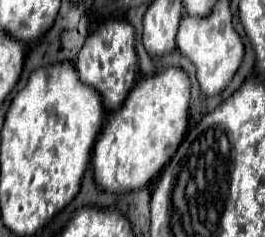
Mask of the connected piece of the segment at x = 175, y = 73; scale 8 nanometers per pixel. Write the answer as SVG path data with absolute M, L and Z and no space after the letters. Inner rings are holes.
M170 67L164 73L142 79L128 95L128 103L108 115L96 141L92 167L94 181L108 193L130 193L148 187L168 165L188 127L190 79L182 69Z

